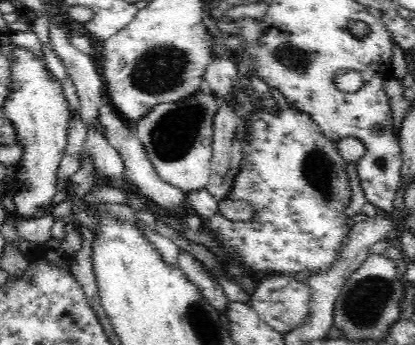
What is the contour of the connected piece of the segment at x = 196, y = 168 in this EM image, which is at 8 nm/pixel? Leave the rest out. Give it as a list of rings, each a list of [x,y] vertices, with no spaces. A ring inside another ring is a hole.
[[[201,89],[180,101],[155,105],[133,125],[158,176],[185,193],[202,189],[209,182],[217,104],[212,90]]]

